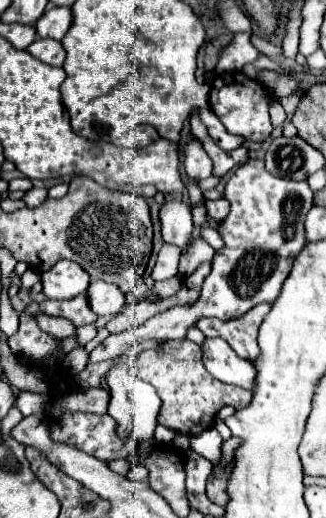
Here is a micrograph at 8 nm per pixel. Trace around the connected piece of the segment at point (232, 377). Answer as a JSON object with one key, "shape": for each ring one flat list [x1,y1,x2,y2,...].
{"shape":[[205,339,201,349,203,349,203,363,215,379,243,389,255,387,257,379,255,363,241,359,223,339]]}

